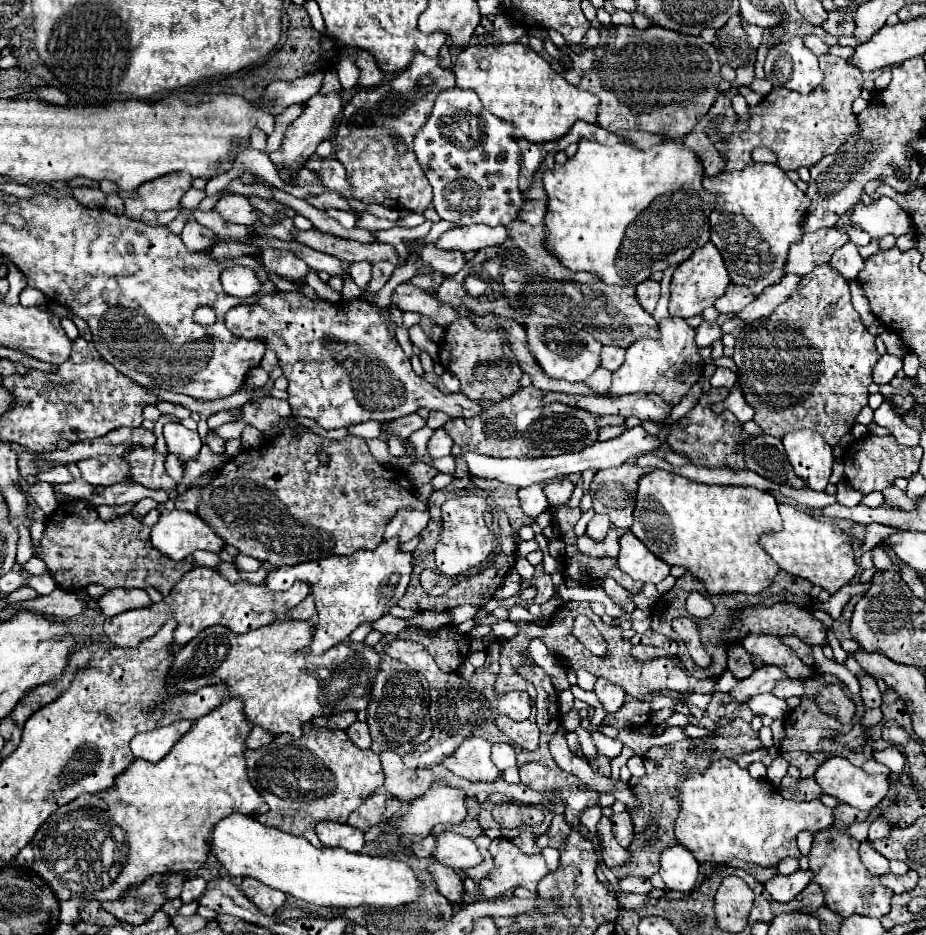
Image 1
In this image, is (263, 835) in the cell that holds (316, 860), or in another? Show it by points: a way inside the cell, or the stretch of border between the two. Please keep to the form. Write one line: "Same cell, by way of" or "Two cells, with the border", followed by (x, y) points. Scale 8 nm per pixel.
Same cell, by way of (285, 858)

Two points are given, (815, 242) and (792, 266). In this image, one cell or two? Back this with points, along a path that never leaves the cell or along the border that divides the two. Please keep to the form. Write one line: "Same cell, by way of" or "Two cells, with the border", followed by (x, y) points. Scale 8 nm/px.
Same cell, by way of (806, 247)

